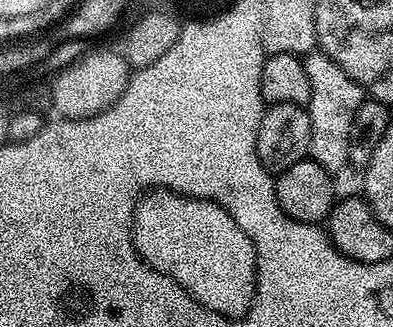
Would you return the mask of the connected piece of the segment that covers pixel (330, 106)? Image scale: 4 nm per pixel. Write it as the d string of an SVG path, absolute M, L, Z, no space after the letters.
M312 51L303 58L306 75L310 75L310 99L306 106L310 115L310 147L308 157L317 161L325 171L339 175L343 169L349 168L348 152L350 151L350 131L354 127L354 119L358 115L358 107L366 99L364 89L334 58L322 51Z

